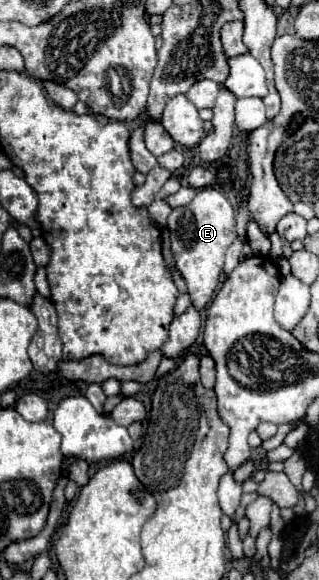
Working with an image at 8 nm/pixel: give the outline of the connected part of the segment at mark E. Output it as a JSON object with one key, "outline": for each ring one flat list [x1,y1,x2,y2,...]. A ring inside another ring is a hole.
{"outline":[[209,186,197,190,197,196,187,206,173,208,167,226,171,232,171,252,175,256,177,270,187,282,193,306,203,310,215,296,215,290,221,282,225,252,237,238,235,210,221,188]]}

